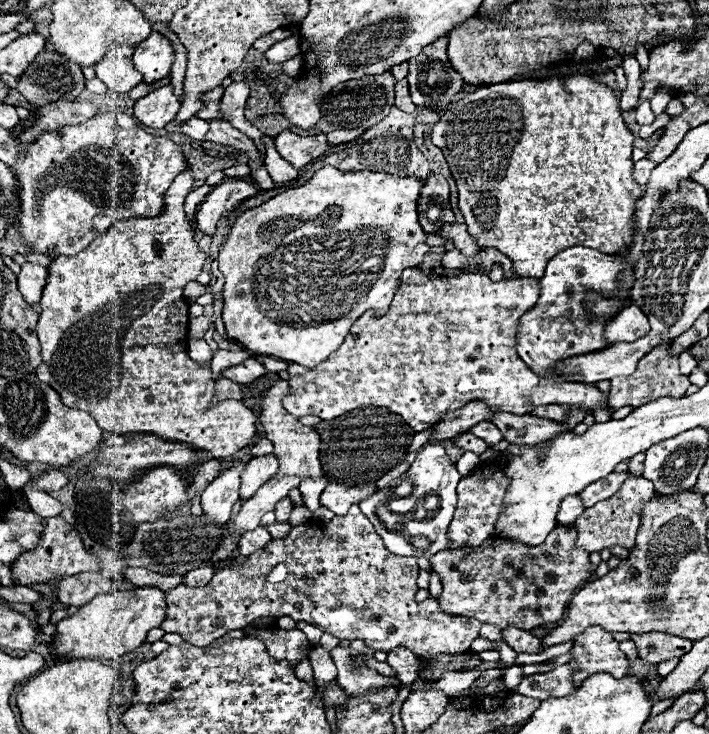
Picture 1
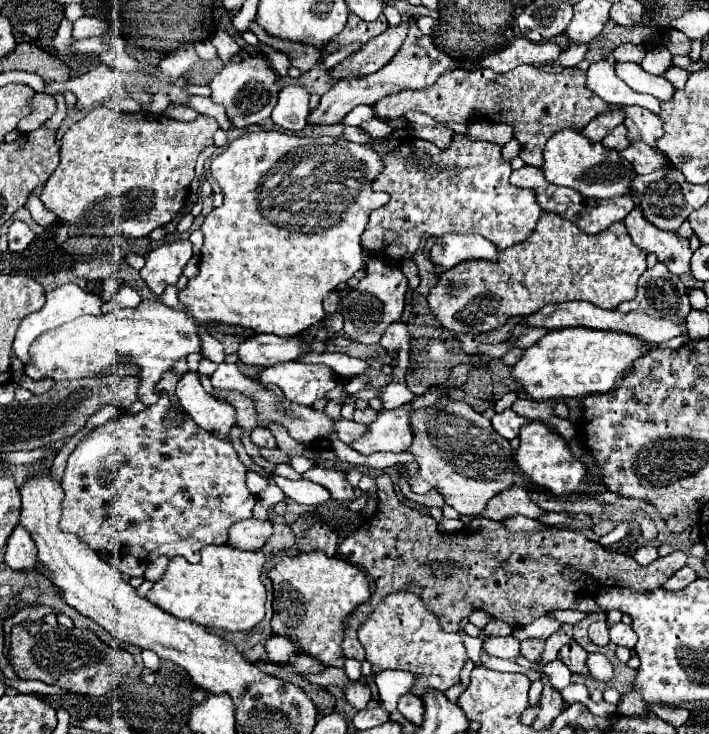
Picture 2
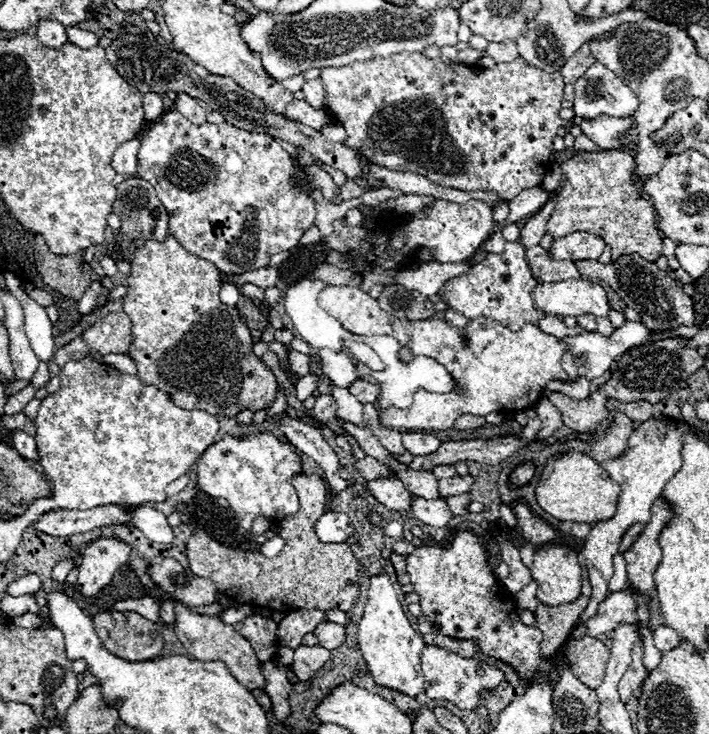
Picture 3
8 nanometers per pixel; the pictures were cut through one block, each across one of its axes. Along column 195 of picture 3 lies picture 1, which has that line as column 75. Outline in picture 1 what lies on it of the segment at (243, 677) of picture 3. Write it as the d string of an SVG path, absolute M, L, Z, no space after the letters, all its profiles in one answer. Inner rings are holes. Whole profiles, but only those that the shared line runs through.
M140 586L134 590L114 590L110 594L98 594L80 610L56 624L56 636L52 642L54 656L74 658L100 658L116 660L118 656L138 648L152 628L158 628L166 618L164 592L156 586Z

